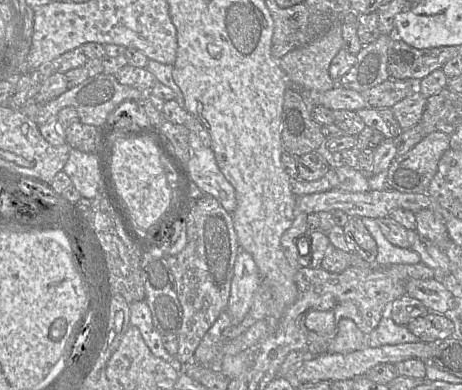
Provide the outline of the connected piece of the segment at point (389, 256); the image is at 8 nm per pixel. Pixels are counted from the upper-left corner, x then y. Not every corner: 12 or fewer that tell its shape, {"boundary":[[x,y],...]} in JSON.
{"boundary":[[375,219],[361,221],[376,242],[377,265],[417,264],[411,248],[390,243]]}

